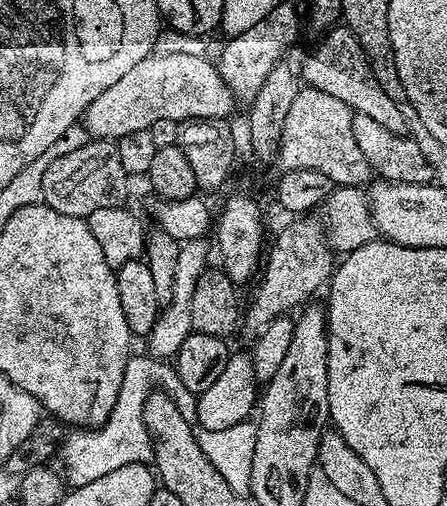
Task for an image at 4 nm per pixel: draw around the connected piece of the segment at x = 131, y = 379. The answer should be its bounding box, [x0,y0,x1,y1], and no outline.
[58,353,197,489]

